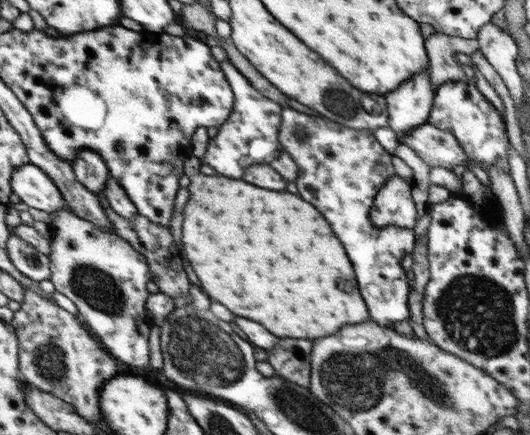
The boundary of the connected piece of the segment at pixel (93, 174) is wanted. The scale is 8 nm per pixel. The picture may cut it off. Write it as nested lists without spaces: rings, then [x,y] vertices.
[[[84,149],[78,156],[73,164],[78,178],[96,195],[105,194],[113,176],[106,159],[92,149]]]

